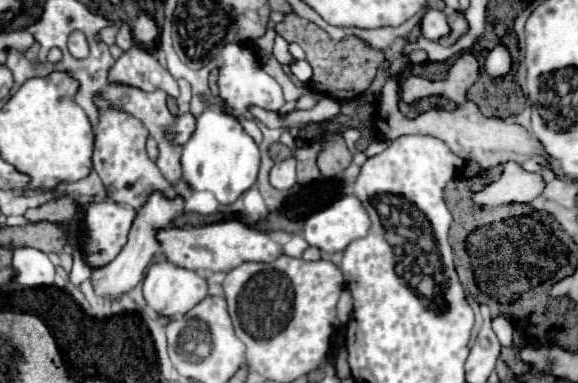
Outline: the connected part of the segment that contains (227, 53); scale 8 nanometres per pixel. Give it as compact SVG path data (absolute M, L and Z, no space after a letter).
M229 43L223 47L221 57L223 65L219 71L219 95L225 99L225 105L235 111L235 115L245 113L251 105L259 105L269 111L279 111L285 105L281 85L261 69L253 47L245 47L241 43Z

